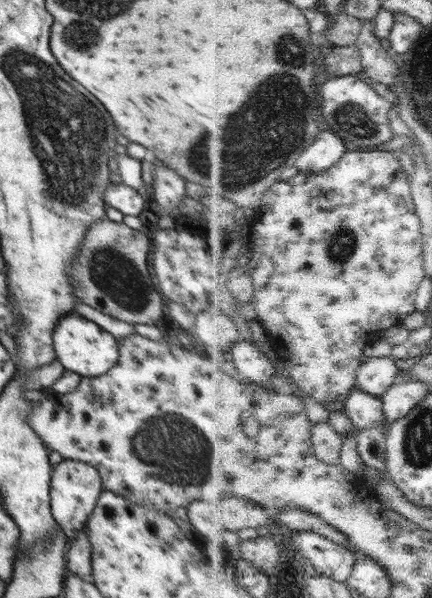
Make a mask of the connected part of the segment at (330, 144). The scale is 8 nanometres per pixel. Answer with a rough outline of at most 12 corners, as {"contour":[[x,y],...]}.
{"contour":[[324,131],[298,159],[301,173],[324,173],[345,155],[344,139]]}

